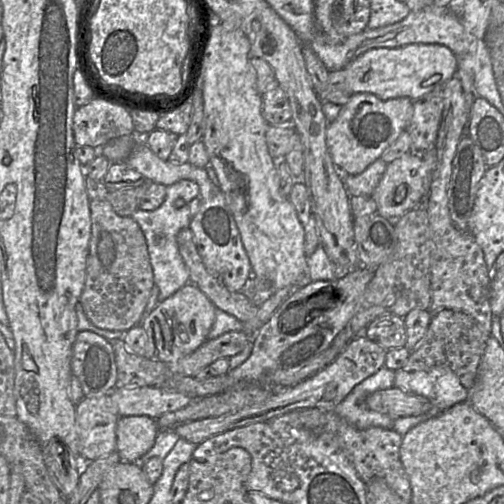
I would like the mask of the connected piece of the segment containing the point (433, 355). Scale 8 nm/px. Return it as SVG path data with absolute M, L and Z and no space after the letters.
M443 309L432 315L423 340L411 350L402 370L417 372L435 366L447 366L469 391L476 381L478 367L490 336L485 334L468 314L454 309Z

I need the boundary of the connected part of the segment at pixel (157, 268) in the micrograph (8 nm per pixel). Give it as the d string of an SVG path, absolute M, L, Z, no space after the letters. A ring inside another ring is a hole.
M180 180L166 187L164 202L156 210L137 209L132 219L140 226L147 244L149 260L153 269L154 284L159 289L159 302L165 300L187 283L190 283L188 268L179 252L177 235L183 228L189 228L191 222L190 203L200 194L199 186L192 180ZM183 198L185 205L176 208L174 201Z

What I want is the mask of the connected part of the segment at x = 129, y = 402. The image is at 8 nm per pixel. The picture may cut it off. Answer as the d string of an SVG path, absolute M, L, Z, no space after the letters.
M116 386L110 393L121 416L145 415L153 419L185 407L193 398L156 386Z

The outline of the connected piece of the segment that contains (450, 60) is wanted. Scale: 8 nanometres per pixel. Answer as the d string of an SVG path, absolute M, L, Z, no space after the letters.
M413 43L395 48L369 49L343 69L351 93L372 93L382 100L408 97L415 101L435 89L442 89L457 74L458 58L447 46Z

